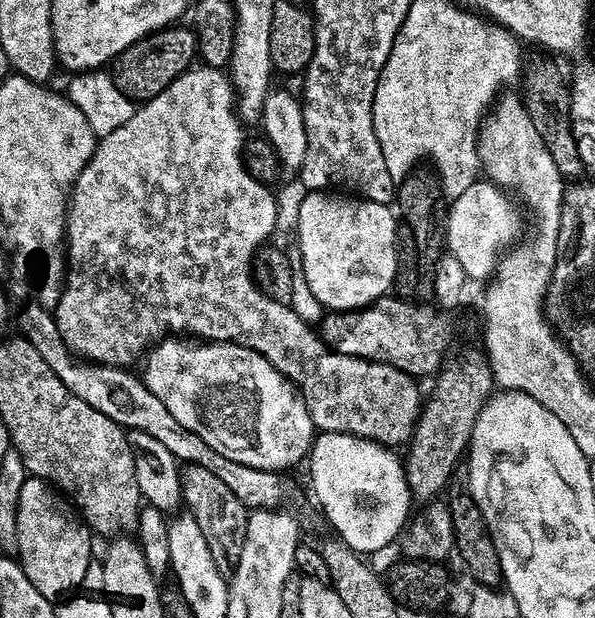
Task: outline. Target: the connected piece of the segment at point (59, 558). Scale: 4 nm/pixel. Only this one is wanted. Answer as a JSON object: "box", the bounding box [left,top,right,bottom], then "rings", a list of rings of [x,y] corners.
{"box":[16,477,95,602],"rings":[[[28,477],[23,484],[18,504],[16,545],[23,568],[21,572],[39,593],[52,602],[62,601],[78,593],[78,589],[86,585],[88,570],[95,560],[92,535],[71,521],[73,516],[68,507],[68,501],[56,496],[50,483]]]}

